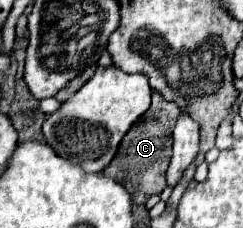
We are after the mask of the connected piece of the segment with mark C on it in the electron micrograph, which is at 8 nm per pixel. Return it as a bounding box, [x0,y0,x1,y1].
[102,91,180,205]

